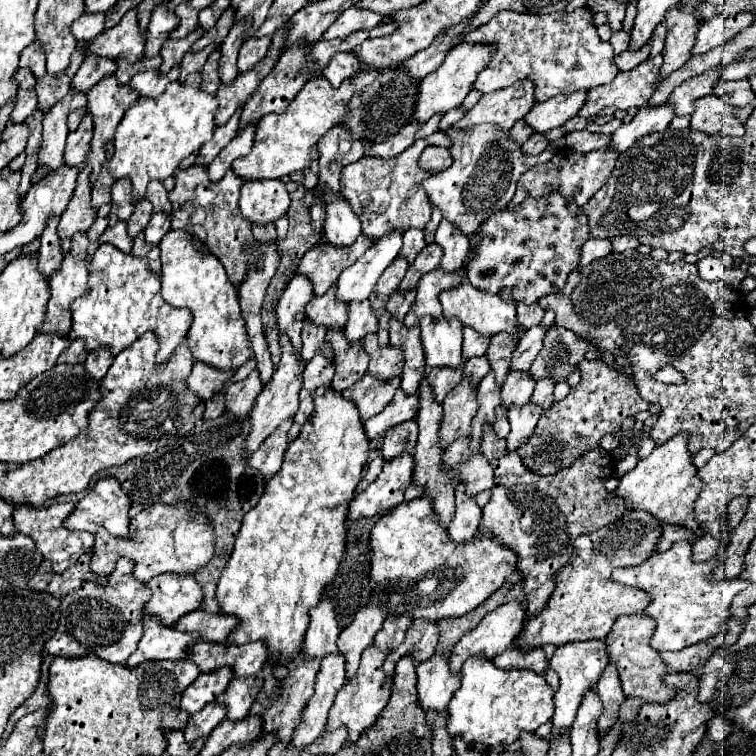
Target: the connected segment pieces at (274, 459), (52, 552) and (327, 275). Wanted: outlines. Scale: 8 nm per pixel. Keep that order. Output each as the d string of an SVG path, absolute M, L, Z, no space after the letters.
M292 419L280 423L280 427L276 427L276 431L272 431L272 435L268 435L268 439L250 457L250 465L258 469L264 479L276 475L282 465L282 457L288 447L288 427L292 427Z
M56 503L48 509L44 507L32 507L32 505L24 505L24 507L16 507L14 509L14 523L16 523L16 531L30 535L36 545L38 551L44 555L44 559L52 561L52 571L54 573L64 573L68 567L72 567L80 555L84 555L86 551L92 549L94 545L94 535L92 533L80 533L80 531L70 531L64 529L64 519L74 511L74 503Z
M360 235L358 243L352 247L332 247L330 243L318 243L300 261L298 273L304 273L310 277L314 285L314 295L324 295L330 285L340 277L344 269L348 269L356 259L364 255L364 251L372 245L372 239L368 235Z

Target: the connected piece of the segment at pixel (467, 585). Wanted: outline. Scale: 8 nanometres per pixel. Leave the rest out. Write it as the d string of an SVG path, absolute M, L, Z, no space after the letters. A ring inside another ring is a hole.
M420 497L410 503L400 503L390 515L382 517L370 533L370 549L372 549L372 571L370 571L370 587L376 591L378 587L388 585L388 613L400 615L408 613L410 617L440 621L444 617L460 617L468 611L476 609L482 601L486 601L496 589L504 585L504 581L516 571L516 553L502 543L498 543L490 533L476 533L468 543L452 543L448 539L448 529L440 527L436 515L432 515L432 503Z

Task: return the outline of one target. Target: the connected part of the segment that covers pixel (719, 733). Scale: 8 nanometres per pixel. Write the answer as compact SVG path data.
M714 717L712 721L710 721L710 725L708 725L708 737L710 739L716 739L716 741L724 741L728 735L730 735L730 731L732 731L732 723L724 723L724 719L720 719L720 717Z

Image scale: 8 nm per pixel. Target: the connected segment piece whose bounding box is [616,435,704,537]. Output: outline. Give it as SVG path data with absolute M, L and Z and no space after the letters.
M674 435L666 443L656 445L650 455L642 457L638 465L620 479L616 497L632 501L632 509L644 509L654 517L658 517L660 521L682 525L686 529L692 529L694 535L700 537L704 533L704 527L696 523L692 511L694 511L694 501L704 489L704 483L700 483L700 477L696 477L698 469L694 467L692 457L694 455L688 451L688 435Z

